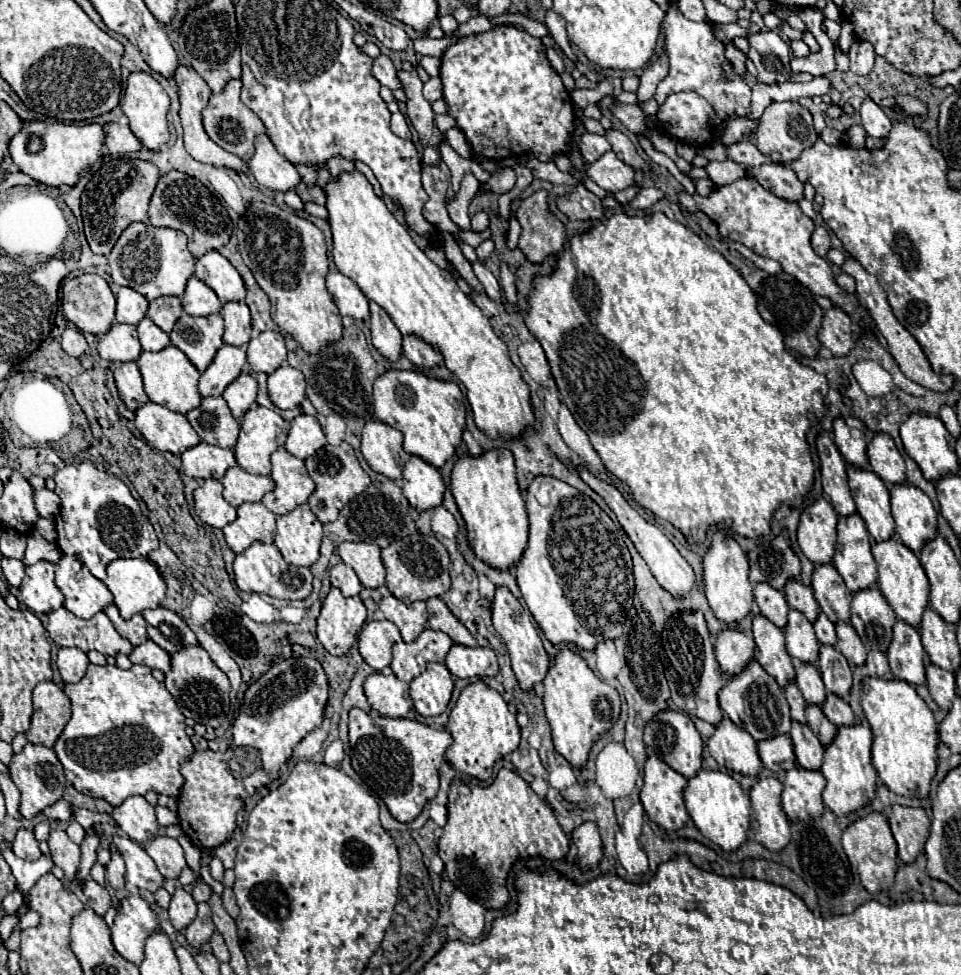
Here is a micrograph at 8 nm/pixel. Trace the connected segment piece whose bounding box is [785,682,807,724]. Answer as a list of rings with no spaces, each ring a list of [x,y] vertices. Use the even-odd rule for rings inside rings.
[[[795,682],[787,686],[785,698],[787,698],[787,704],[789,704],[789,708],[791,708],[791,718],[793,718],[795,722],[799,722],[799,724],[805,724],[805,722],[807,722],[807,720],[805,720],[805,714],[803,714],[803,710],[805,710],[805,700],[803,700],[803,696],[801,696],[801,692],[799,692],[799,688],[797,688]]]

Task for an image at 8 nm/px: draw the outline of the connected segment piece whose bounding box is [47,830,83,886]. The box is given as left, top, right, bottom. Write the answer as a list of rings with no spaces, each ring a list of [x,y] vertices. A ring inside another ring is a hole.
[[[53,830],[49,834],[47,842],[49,842],[49,850],[51,850],[53,862],[65,872],[65,880],[77,882],[77,886],[83,886],[83,882],[77,880],[79,860],[81,860],[79,846],[75,842],[71,842],[69,836],[63,830]]]

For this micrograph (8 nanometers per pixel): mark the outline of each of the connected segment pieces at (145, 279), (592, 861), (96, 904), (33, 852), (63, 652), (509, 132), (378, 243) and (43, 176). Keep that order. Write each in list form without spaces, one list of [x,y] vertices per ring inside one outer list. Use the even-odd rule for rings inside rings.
[[[143,222],[131,224],[119,236],[107,260],[113,282],[137,290],[149,302],[165,294],[181,298],[187,280],[195,272],[195,258],[187,250],[187,236],[183,236],[183,232],[171,228],[155,228]]]
[[[585,822],[571,832],[571,842],[577,846],[577,864],[581,872],[587,872],[603,858],[603,844],[595,824]]]
[[[87,878],[87,880],[85,880],[85,886],[83,886],[83,894],[85,894],[85,898],[87,898],[87,906],[89,906],[95,914],[105,916],[105,912],[107,912],[109,906],[111,906],[109,892],[107,892],[103,886],[99,886],[93,878]]]
[[[23,828],[17,832],[17,838],[13,842],[13,852],[15,852],[15,856],[25,858],[25,860],[37,860],[41,856],[41,850],[39,850],[37,840],[31,830]]]
[[[61,648],[57,654],[57,668],[63,682],[79,682],[89,666],[89,658],[79,648]]]
[[[497,26],[491,32],[463,38],[443,54],[441,80],[449,114],[457,120],[457,128],[465,132],[475,158],[499,162],[521,152],[531,152],[541,162],[551,162],[555,154],[567,152],[575,128],[575,112],[569,92],[543,54],[543,42],[539,38],[507,26]]]
[[[343,172],[339,180],[331,178],[325,194],[329,224],[333,232],[333,260],[339,272],[351,278],[369,300],[377,302],[389,314],[403,336],[413,334],[441,352],[447,370],[451,370],[465,384],[467,400],[473,410],[473,420],[487,438],[521,438],[527,426],[535,422],[529,386],[521,378],[519,368],[511,362],[507,344],[493,332],[483,312],[459,290],[457,282],[443,268],[439,268],[425,256],[425,252],[409,236],[407,228],[399,224],[387,210],[385,202],[375,196],[371,184],[361,172]]]
[[[31,122],[9,142],[11,160],[33,180],[47,186],[73,186],[77,176],[89,170],[103,156],[103,126],[101,124],[65,124],[65,122]]]

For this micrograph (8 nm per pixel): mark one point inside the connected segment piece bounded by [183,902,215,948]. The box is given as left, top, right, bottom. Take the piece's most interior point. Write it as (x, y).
(198, 933)

